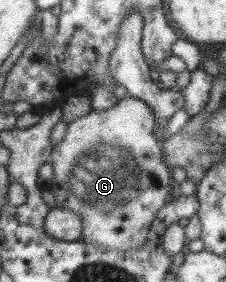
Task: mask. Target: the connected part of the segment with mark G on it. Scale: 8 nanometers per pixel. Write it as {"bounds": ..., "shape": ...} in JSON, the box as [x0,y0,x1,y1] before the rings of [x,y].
{"bounds":[44,95,174,250],"shape":[[[128,95],[104,111],[91,110],[67,123],[62,140],[50,151],[49,161],[53,175],[44,187],[54,196],[56,208],[66,208],[82,218],[82,231],[76,240],[115,250],[138,249],[146,242],[154,216],[170,198],[174,185],[154,137],[152,110],[144,101]]]}

